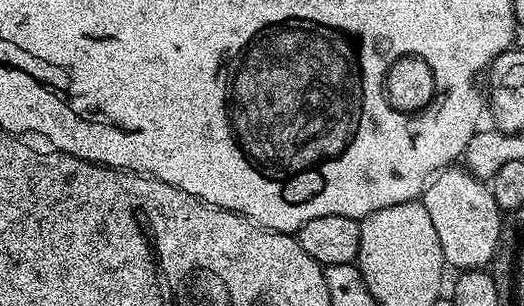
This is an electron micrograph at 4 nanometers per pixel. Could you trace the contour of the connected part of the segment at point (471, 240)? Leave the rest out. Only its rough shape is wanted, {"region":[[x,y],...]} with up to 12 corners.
{"region":[[447,167],[422,190],[443,262],[485,270],[504,220],[489,184]]}

